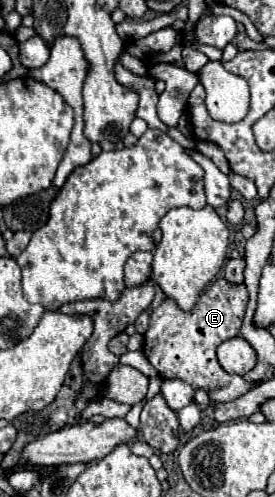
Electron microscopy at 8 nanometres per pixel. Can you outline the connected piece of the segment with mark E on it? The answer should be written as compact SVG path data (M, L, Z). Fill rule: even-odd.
M217 279L209 289L205 289L199 303L191 311L181 311L175 301L163 299L163 303L151 311L143 353L163 379L181 379L193 389L203 389L213 403L237 399L253 385L241 375L227 373L219 365L215 351L223 341L239 335L247 301L249 295L245 285L231 285L225 279Z

